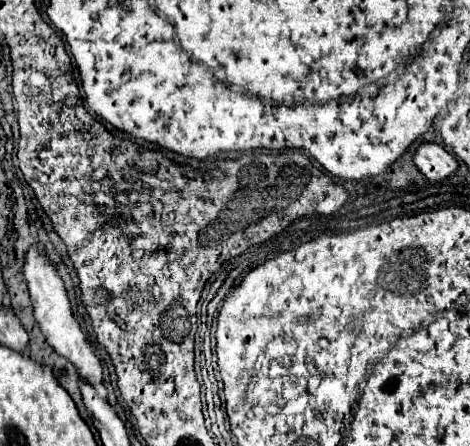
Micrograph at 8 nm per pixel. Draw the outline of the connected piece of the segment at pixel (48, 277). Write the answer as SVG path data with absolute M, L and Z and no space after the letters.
M32 246L26 250L26 262L24 262L24 278L28 282L28 290L30 290L30 298L32 298L32 306L34 306L34 316L40 324L42 334L46 336L48 344L64 358L68 358L80 372L82 378L86 378L86 382L90 382L92 386L102 382L102 366L100 360L96 358L86 334L80 330L78 320L72 314L72 304L68 300L68 292L64 288L62 278L58 276L54 264L50 262L50 258L46 256L46 252L38 250L38 246Z

